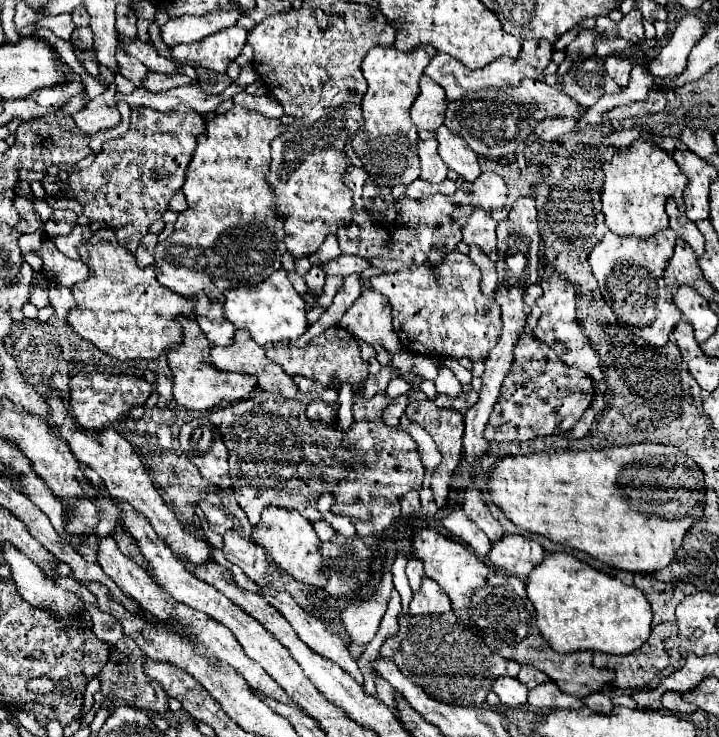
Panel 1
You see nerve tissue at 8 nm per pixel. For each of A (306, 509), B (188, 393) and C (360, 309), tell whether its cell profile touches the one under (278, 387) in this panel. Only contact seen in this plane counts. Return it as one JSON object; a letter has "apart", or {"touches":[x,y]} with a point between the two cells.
{"A":{"touches":[280,393]},"B":{"touches":[229,371]},"C":"apart"}

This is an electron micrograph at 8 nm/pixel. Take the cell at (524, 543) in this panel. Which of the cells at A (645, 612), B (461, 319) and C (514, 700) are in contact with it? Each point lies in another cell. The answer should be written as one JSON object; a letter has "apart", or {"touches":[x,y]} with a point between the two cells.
{"A":{"touches":[535,567]},"B":"apart","C":"apart"}

